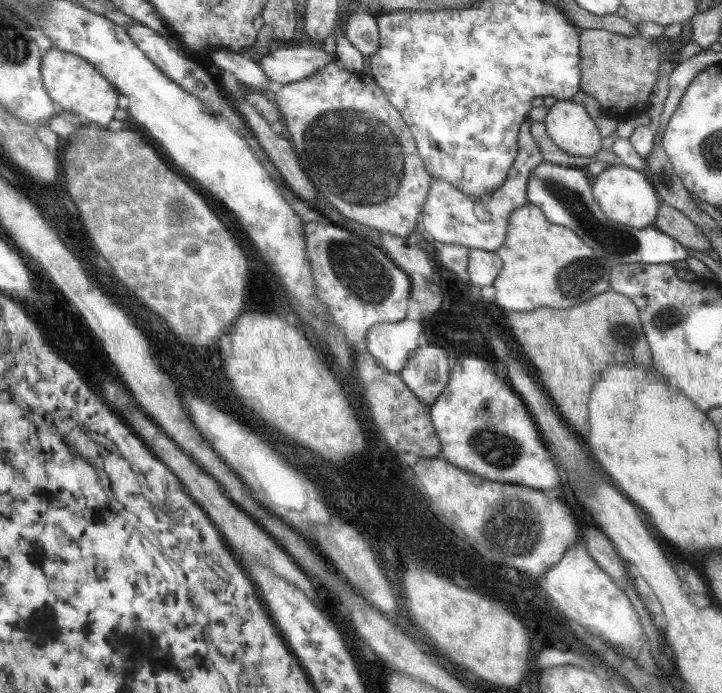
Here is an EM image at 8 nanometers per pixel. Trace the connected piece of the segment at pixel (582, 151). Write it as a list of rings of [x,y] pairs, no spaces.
[[[557,100],[543,120],[549,137],[573,158],[593,157],[602,149],[602,135],[583,104]]]

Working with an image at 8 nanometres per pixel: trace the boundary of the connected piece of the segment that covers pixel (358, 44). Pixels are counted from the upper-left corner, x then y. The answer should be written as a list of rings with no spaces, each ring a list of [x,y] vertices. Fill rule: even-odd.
[[[360,8],[343,22],[346,38],[364,55],[371,57],[379,47],[376,17]]]

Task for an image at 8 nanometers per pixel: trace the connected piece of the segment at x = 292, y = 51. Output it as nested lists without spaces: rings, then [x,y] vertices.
[[[321,44],[279,46],[267,55],[258,58],[259,65],[269,82],[290,84],[307,79],[319,68],[324,68],[333,57]]]

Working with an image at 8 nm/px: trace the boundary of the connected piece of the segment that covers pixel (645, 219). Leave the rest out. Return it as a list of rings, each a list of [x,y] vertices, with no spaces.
[[[610,165],[596,176],[592,183],[595,200],[612,220],[620,221],[634,228],[654,227],[656,216],[656,189],[648,182],[648,178],[639,171],[626,165]]]

